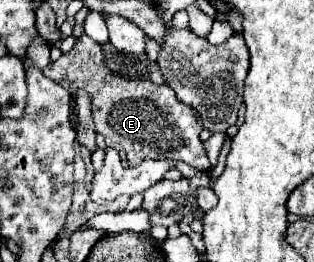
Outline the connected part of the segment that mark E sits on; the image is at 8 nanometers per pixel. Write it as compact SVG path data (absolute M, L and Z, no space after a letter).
M87 34L77 38L69 54L63 54L57 62L51 62L45 68L45 76L55 82L67 80L73 86L73 95L74 90L81 86L91 94L95 132L101 132L105 136L107 146L127 156L129 168L147 158L179 160L203 172L211 168L207 150L199 140L203 124L197 112L191 106L179 102L175 92L167 84L153 84L149 80L127 80L111 74L103 66L101 46L93 42Z

